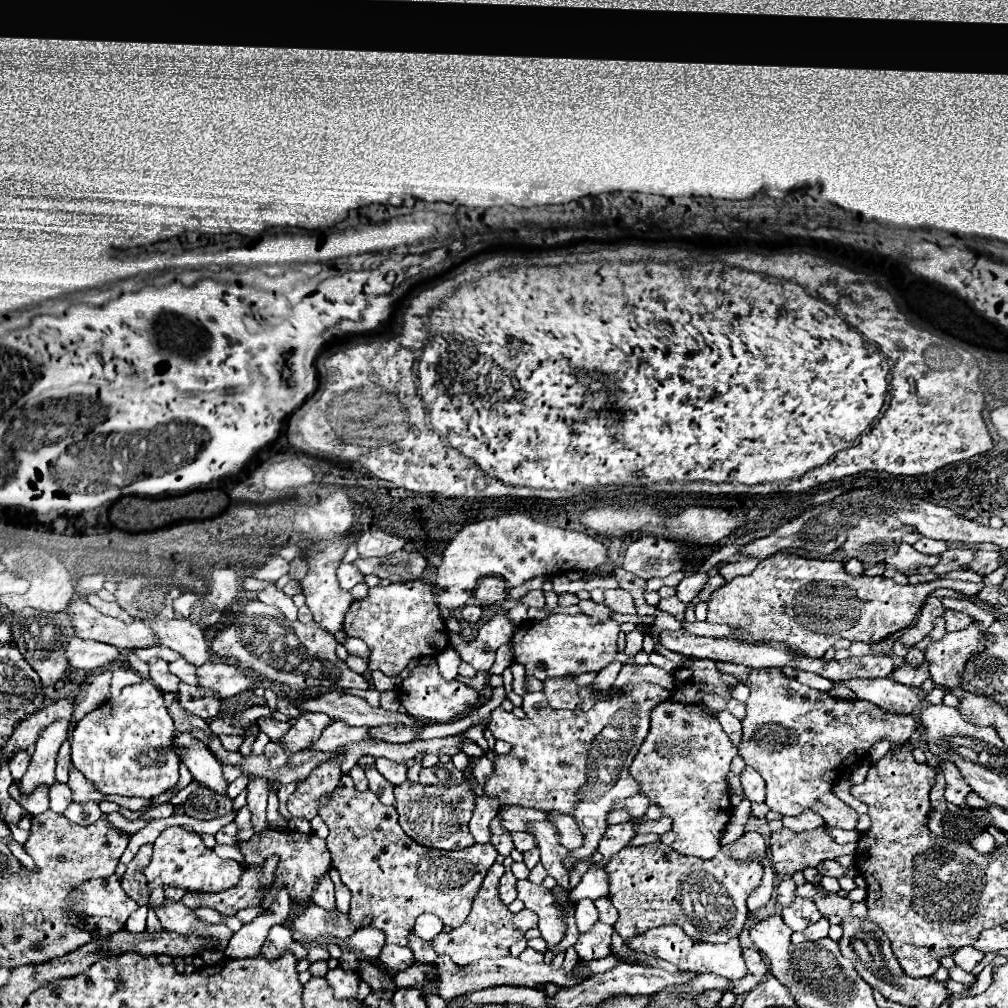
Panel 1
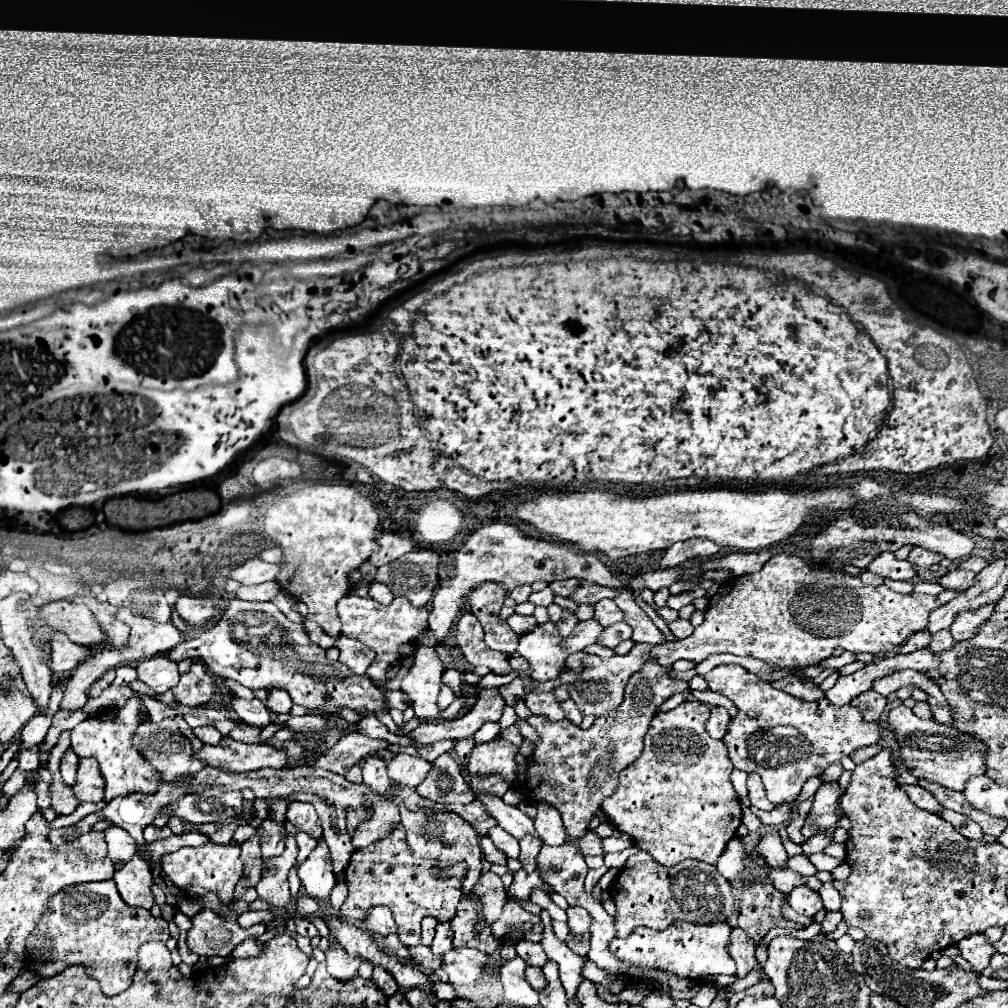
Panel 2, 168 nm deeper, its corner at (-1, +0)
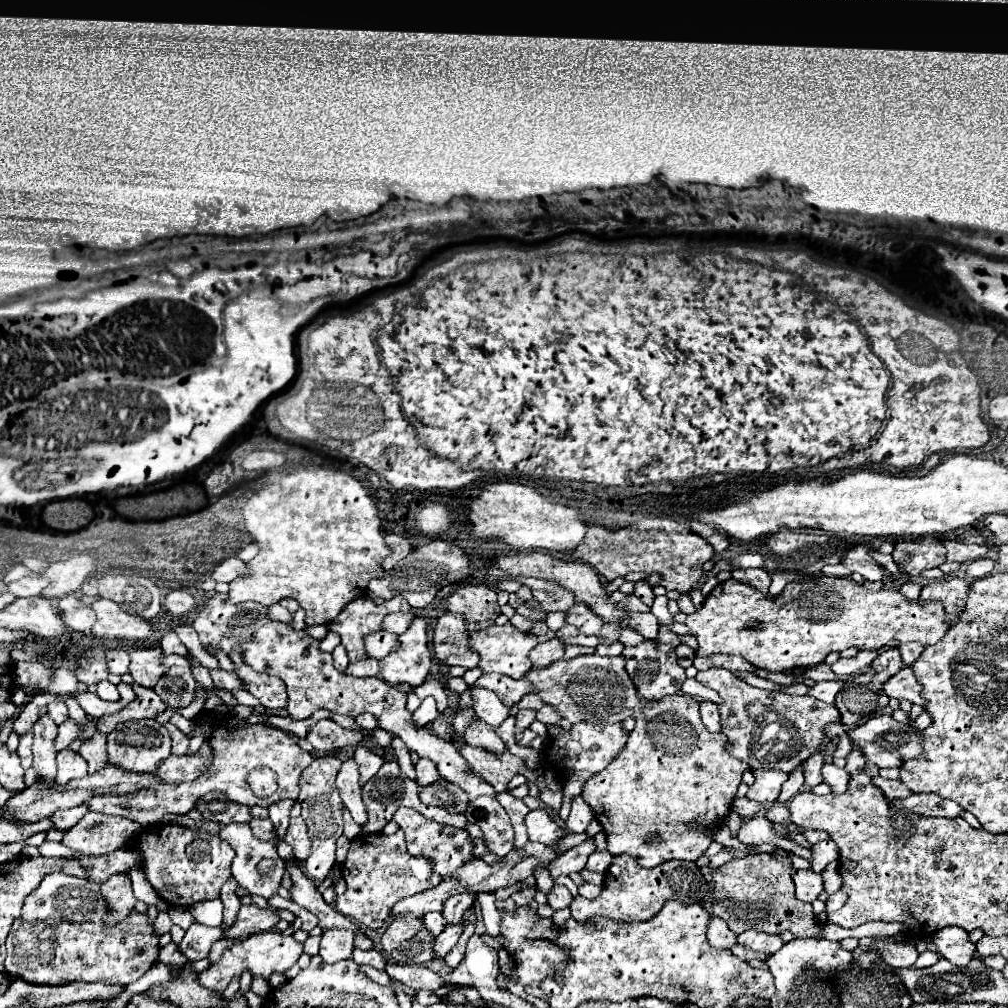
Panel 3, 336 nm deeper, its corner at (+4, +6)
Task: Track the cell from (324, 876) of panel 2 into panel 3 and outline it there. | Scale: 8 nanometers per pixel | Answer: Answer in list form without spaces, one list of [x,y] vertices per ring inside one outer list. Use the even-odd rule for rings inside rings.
[[[337,756],[315,758],[303,770],[301,780],[299,780],[299,786],[301,786],[299,802],[301,802],[301,808],[303,808],[301,816],[307,822],[309,838],[311,838],[311,854],[303,862],[303,872],[315,882],[325,880],[329,870],[335,866],[335,842],[343,834],[343,816],[341,816],[343,802],[341,802],[337,786],[335,786],[335,776],[339,772],[339,766],[341,766],[341,760]]]

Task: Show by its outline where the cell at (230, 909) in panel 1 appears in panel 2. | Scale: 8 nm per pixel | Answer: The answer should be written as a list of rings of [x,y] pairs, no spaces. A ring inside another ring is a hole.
[[[268,810],[268,816],[266,820],[262,820],[260,824],[260,834],[262,834],[262,860],[270,860],[272,856],[280,856],[282,850],[284,850],[284,840],[286,840],[286,830],[284,830],[284,822],[276,822],[272,820],[270,816],[270,810]]]

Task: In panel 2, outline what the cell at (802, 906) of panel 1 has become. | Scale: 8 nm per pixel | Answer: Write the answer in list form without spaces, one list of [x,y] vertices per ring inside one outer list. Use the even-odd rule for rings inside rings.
[[[796,886],[788,894],[788,902],[798,914],[806,914],[806,916],[814,916],[818,910],[824,908],[820,894],[816,890],[810,890],[808,886]]]

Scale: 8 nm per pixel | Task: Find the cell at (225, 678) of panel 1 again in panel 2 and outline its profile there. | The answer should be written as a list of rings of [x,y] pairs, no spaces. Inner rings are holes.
[[[192,664],[188,672],[180,676],[178,686],[172,688],[174,700],[184,706],[204,706],[212,698],[216,686],[212,678],[204,672],[202,664]]]

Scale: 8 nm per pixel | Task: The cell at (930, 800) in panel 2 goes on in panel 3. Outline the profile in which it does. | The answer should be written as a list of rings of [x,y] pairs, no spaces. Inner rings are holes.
[[[875,776],[875,778],[873,778],[873,784],[879,786],[889,798],[907,798],[907,796],[913,794],[913,792],[909,792],[899,780],[885,780],[885,778],[881,778],[881,776]]]

